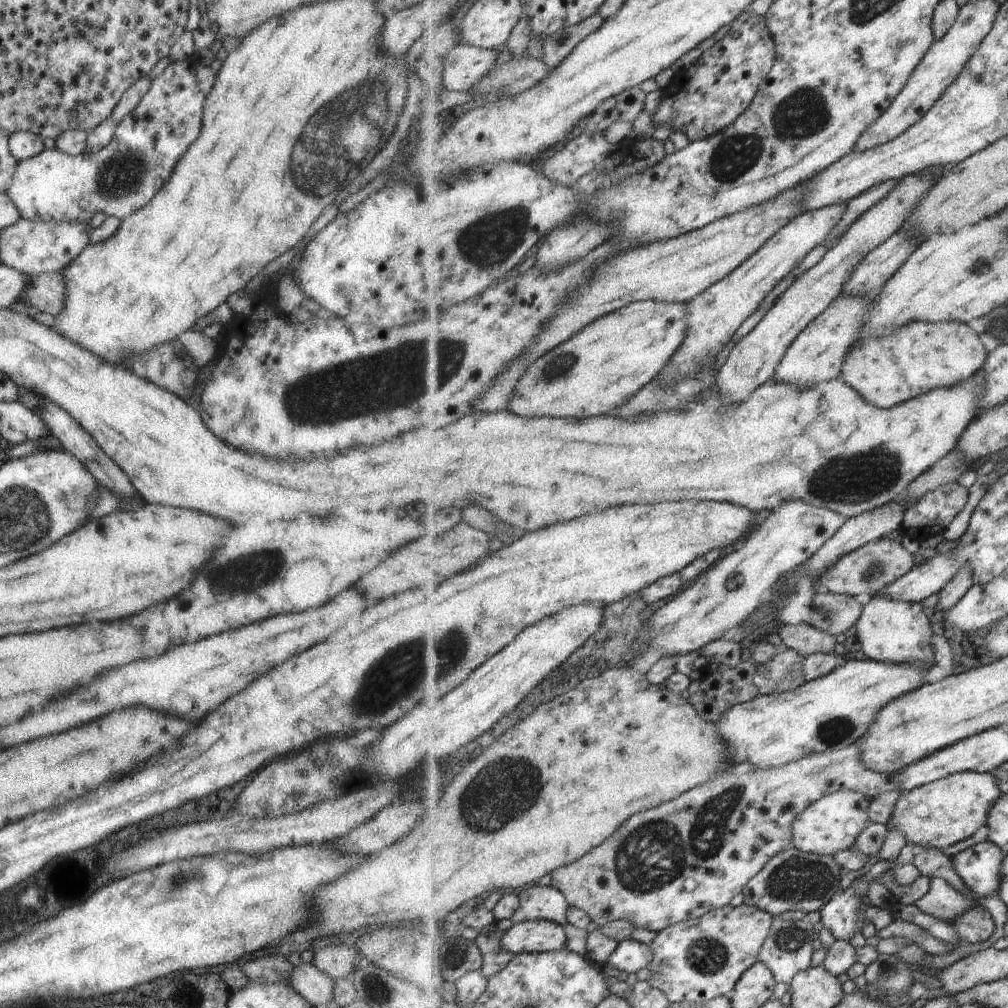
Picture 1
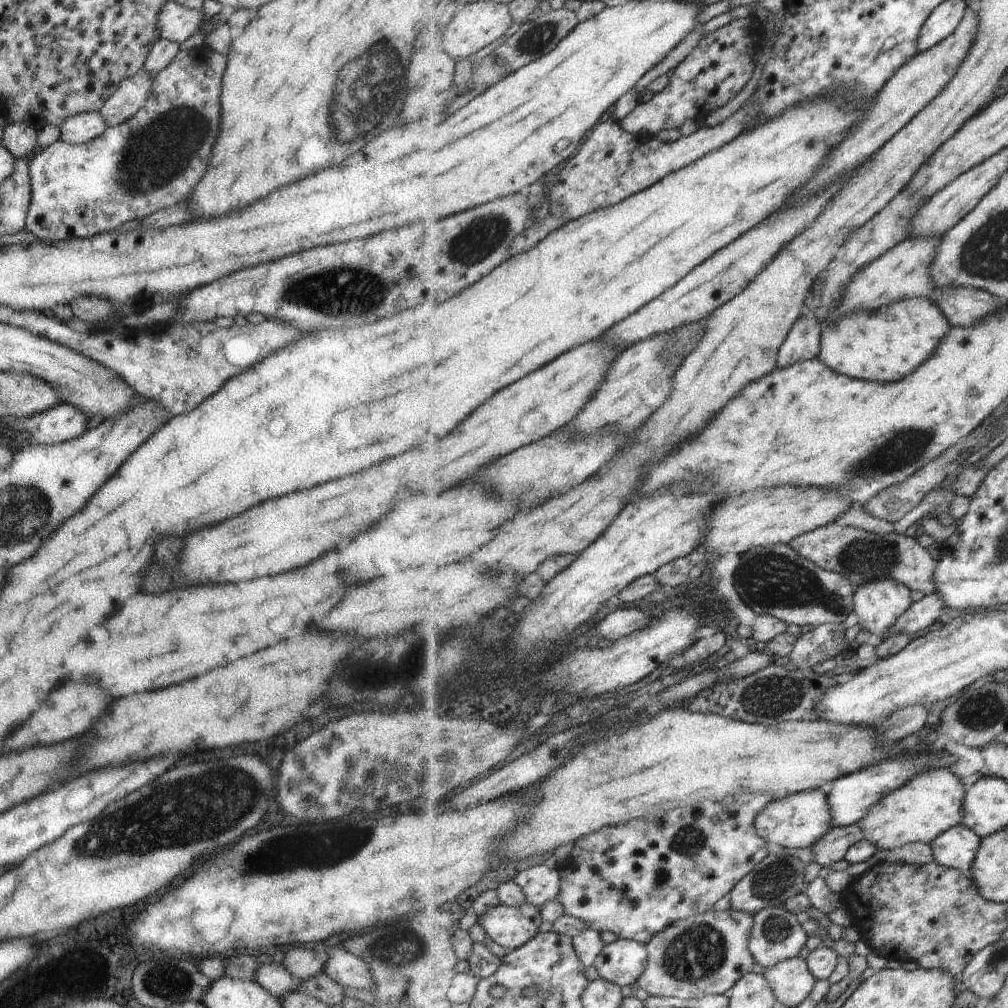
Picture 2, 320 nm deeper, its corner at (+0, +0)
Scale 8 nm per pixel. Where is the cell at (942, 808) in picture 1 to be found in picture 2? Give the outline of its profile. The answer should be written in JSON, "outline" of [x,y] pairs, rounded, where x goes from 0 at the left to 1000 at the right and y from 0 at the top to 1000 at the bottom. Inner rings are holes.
{"outline":[[[941,762],[924,763],[908,770],[906,774],[902,774],[896,782],[878,790],[870,800],[866,800],[866,804],[851,817],[854,819],[854,823],[858,825],[858,832],[870,842],[883,843],[912,835],[926,837],[926,833],[930,833],[932,829],[936,829],[943,821],[956,815],[957,788],[959,788],[959,780]]]}

